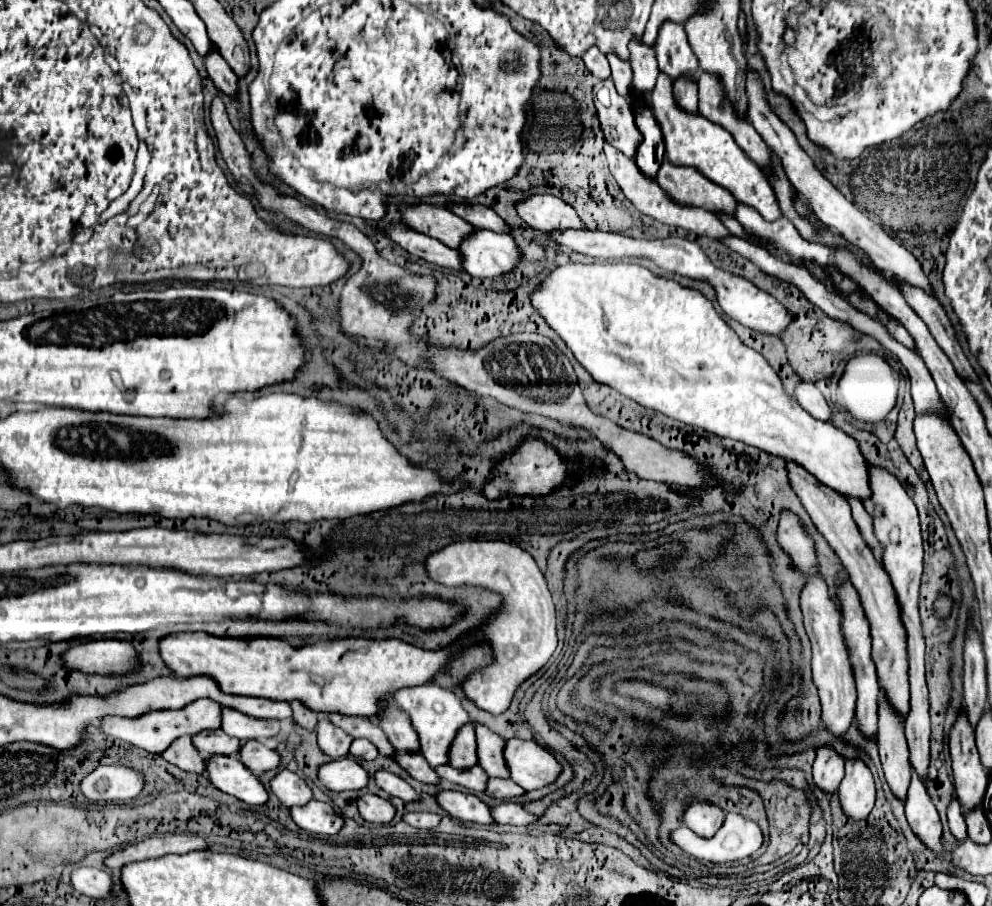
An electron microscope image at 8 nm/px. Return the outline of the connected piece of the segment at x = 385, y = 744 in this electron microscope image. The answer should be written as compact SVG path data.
M328 715L328 719L340 727L342 731L346 731L352 737L364 737L368 741L372 741L376 745L376 749L380 751L380 755L384 757L392 757L394 747L390 745L388 737L384 735L384 731L378 727L376 721L372 719L358 719L358 717L348 717L348 715Z

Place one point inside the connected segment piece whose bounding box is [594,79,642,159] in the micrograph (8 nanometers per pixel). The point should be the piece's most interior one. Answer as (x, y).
(615, 114)

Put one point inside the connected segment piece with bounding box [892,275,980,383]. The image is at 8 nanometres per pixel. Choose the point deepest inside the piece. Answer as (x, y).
(927, 308)

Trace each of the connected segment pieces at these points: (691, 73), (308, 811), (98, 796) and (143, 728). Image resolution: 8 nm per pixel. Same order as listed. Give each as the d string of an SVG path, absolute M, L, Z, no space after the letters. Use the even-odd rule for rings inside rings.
M666 23L666 27L662 27L662 31L658 33L658 43L654 45L654 49L658 69L672 81L676 81L678 77L698 81L698 61L688 45L684 27Z
M312 799L302 807L292 807L294 823L314 835L336 835L344 827L344 817L338 815L332 805Z
M100 765L82 783L82 793L92 801L134 799L144 787L144 775L122 765Z
M198 699L194 703L190 703L190 707L184 707L182 711L152 711L150 715L142 715L138 719L118 719L118 717L110 717L102 721L102 731L106 735L118 737L122 741L126 741L128 745L140 747L148 753L156 753L162 755L166 751L166 747L172 745L172 741L176 741L182 735L198 735L200 731L214 731L220 729L222 725L222 707L218 707L218 703L208 701L208 699Z

